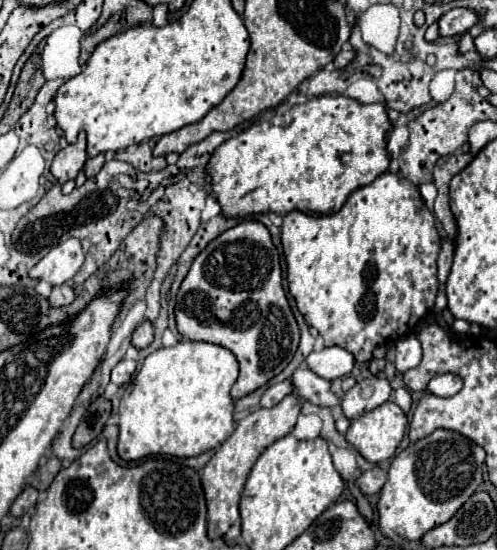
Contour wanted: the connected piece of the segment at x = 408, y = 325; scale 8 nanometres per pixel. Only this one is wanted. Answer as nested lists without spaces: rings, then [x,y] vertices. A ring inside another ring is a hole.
[[[387,171],[371,185],[359,187],[337,213],[287,213],[281,225],[281,243],[287,259],[289,293],[295,297],[307,325],[319,331],[327,347],[345,347],[359,363],[371,361],[377,345],[413,333],[421,317],[435,303],[439,289],[437,255],[441,249],[441,235],[435,215],[431,215],[427,205],[423,209],[419,187],[397,173]]]

